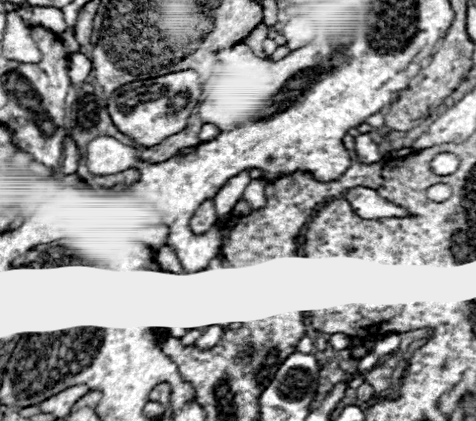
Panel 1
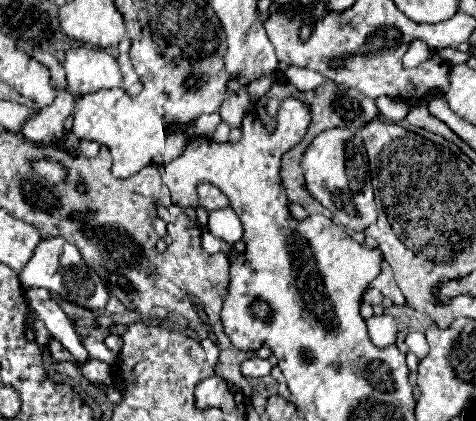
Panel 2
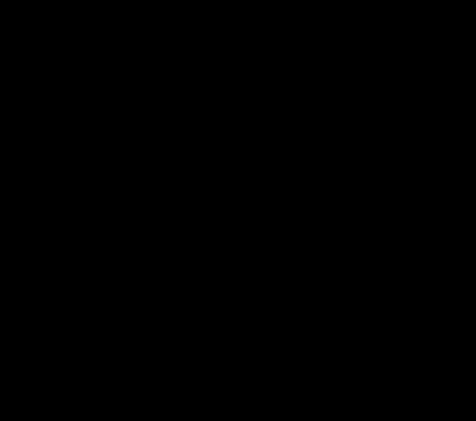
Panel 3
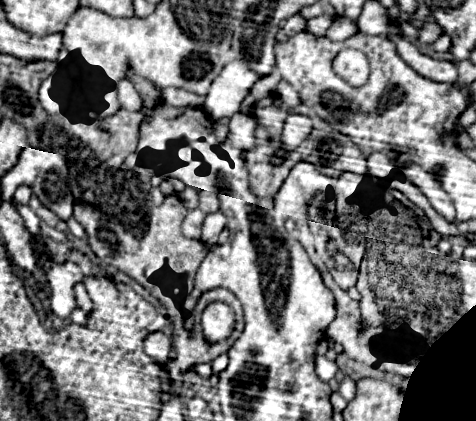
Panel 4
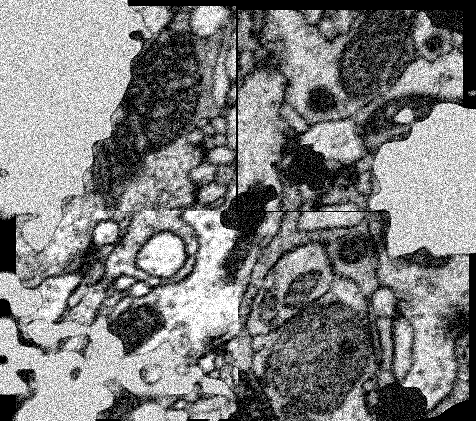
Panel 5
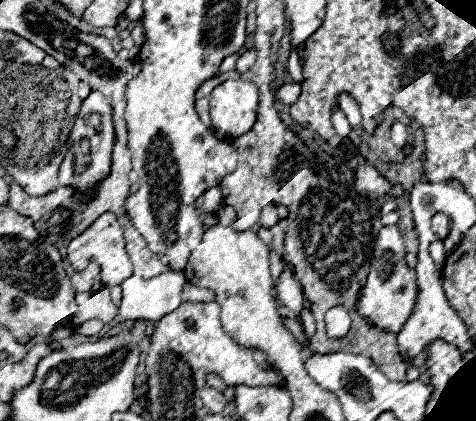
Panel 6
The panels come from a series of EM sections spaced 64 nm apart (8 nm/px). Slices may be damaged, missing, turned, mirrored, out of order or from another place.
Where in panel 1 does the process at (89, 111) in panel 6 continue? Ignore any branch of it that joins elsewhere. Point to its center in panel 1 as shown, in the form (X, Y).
(154, 109)

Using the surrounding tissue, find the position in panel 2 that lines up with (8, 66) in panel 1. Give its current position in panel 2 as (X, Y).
(399, 36)

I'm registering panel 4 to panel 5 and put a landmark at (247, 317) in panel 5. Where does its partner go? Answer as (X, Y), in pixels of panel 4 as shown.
(334, 287)

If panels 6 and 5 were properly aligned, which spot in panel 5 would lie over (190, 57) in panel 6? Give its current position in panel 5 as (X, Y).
(174, 318)

